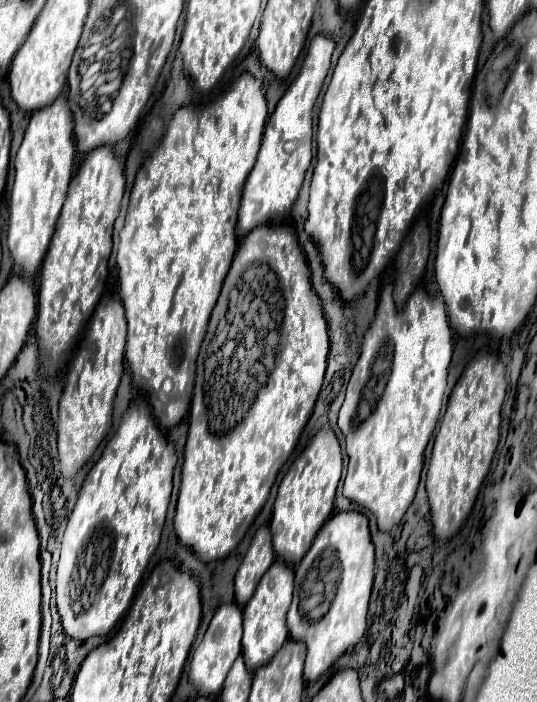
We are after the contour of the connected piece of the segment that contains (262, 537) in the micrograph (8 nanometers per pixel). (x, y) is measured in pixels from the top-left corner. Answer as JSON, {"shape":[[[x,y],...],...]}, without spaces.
{"shape":[[[260,526],[236,572],[236,602],[240,608],[246,606],[246,602],[252,598],[256,584],[260,582],[262,574],[270,568],[272,562],[274,562],[274,550],[270,540],[270,530],[268,526]]]}

